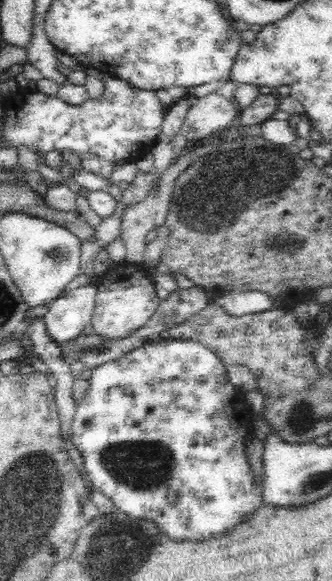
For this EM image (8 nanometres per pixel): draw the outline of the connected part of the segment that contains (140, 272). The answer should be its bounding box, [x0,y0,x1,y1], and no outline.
[91,263,162,341]

